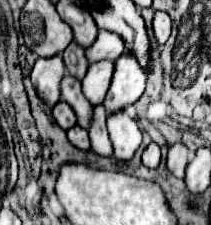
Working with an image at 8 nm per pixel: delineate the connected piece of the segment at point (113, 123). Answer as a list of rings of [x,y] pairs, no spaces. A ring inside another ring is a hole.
[[[123,110],[121,114],[109,114],[107,116],[107,128],[109,128],[109,136],[113,142],[113,150],[115,150],[115,158],[129,162],[137,148],[141,146],[143,134],[139,130],[137,120],[129,118]]]

